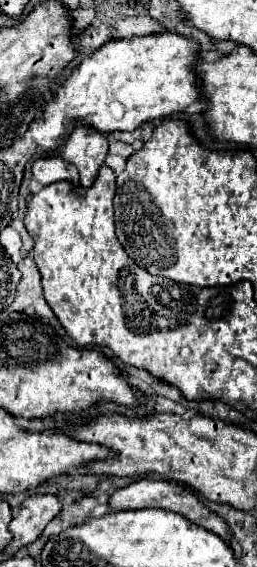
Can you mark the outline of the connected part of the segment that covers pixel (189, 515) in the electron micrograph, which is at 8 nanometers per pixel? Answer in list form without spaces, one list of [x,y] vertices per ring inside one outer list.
[[[137,480],[133,482],[131,486],[127,488],[121,488],[117,490],[111,500],[111,510],[113,512],[119,512],[119,510],[141,510],[141,508],[161,508],[161,510],[171,510],[171,512],[177,512],[177,514],[183,514],[187,520],[191,520],[193,524],[205,528],[205,530],[211,530],[213,534],[217,534],[223,542],[231,544],[231,528],[227,524],[227,520],[223,516],[219,516],[217,512],[209,510],[193,490],[189,490],[187,486],[181,486],[181,484],[173,484],[173,482],[165,482],[165,480]]]

